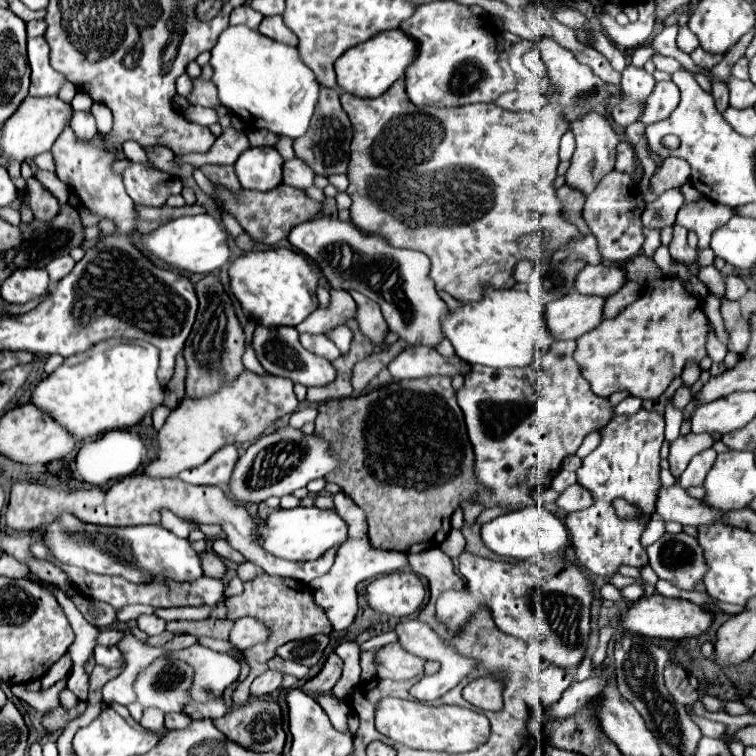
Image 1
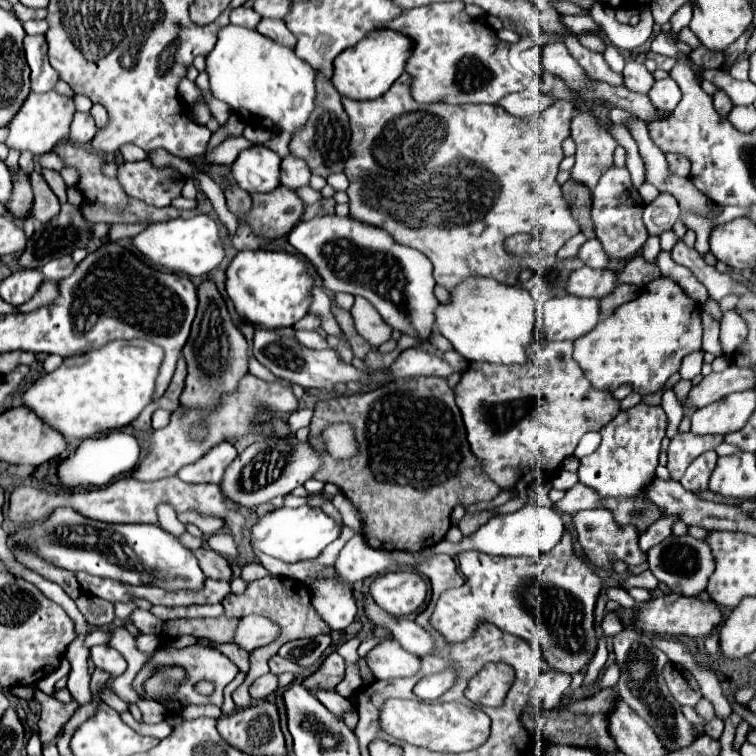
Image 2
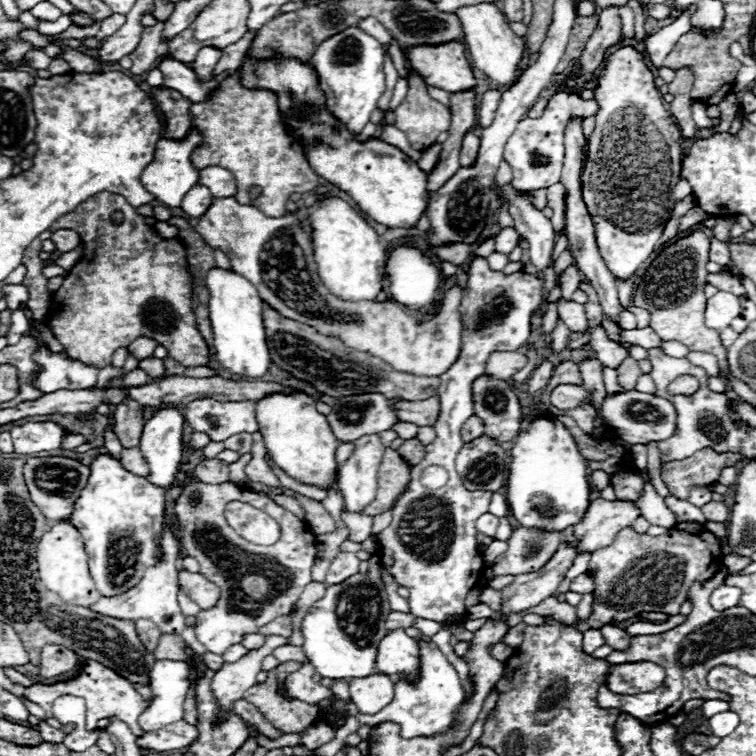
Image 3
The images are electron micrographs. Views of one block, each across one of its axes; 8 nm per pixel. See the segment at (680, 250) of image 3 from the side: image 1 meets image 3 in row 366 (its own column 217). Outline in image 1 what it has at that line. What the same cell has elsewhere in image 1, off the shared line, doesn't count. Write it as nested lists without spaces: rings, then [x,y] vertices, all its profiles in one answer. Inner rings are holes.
[[[250,698],[248,704],[242,708],[232,708],[226,712],[226,716],[214,720],[216,728],[232,742],[240,744],[242,748],[254,750],[254,752],[276,752],[282,754],[286,734],[282,730],[282,712],[280,706],[272,700],[260,700],[260,698]]]

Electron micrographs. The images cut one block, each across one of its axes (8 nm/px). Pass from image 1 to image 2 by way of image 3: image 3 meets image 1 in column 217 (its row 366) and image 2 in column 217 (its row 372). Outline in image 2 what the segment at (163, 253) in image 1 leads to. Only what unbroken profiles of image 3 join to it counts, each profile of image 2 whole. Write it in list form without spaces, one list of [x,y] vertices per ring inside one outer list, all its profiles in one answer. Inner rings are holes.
[[[198,214],[188,220],[176,218],[150,224],[144,232],[132,238],[132,246],[140,256],[152,260],[156,266],[164,266],[172,272],[182,272],[188,276],[204,276],[214,270],[224,258],[224,248],[218,236],[216,222],[204,214]]]

